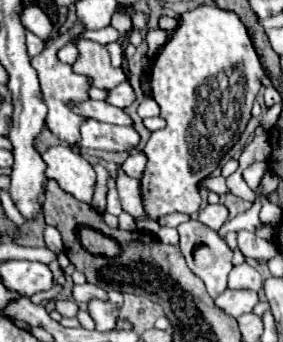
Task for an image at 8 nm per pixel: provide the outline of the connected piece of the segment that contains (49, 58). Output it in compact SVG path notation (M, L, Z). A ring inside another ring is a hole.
M76 22L64 36L60 36L56 42L52 42L50 46L46 46L46 48L42 50L42 54L38 54L38 56L32 58L32 68L36 68L38 80L40 80L40 92L42 92L42 96L44 96L44 102L48 104L46 126L50 128L50 132L52 132L54 136L58 136L60 140L64 140L64 142L68 142L68 144L76 144L76 142L80 140L78 126L80 126L80 122L82 122L82 118L76 116L68 106L70 106L70 104L76 104L76 102L82 102L82 100L88 98L88 94L86 94L86 92L88 92L88 80L86 80L84 76L80 76L80 74L74 74L70 64L62 64L62 62L56 58L56 50L58 50L60 46L64 46L72 34L80 34L82 30L84 30L82 24Z

